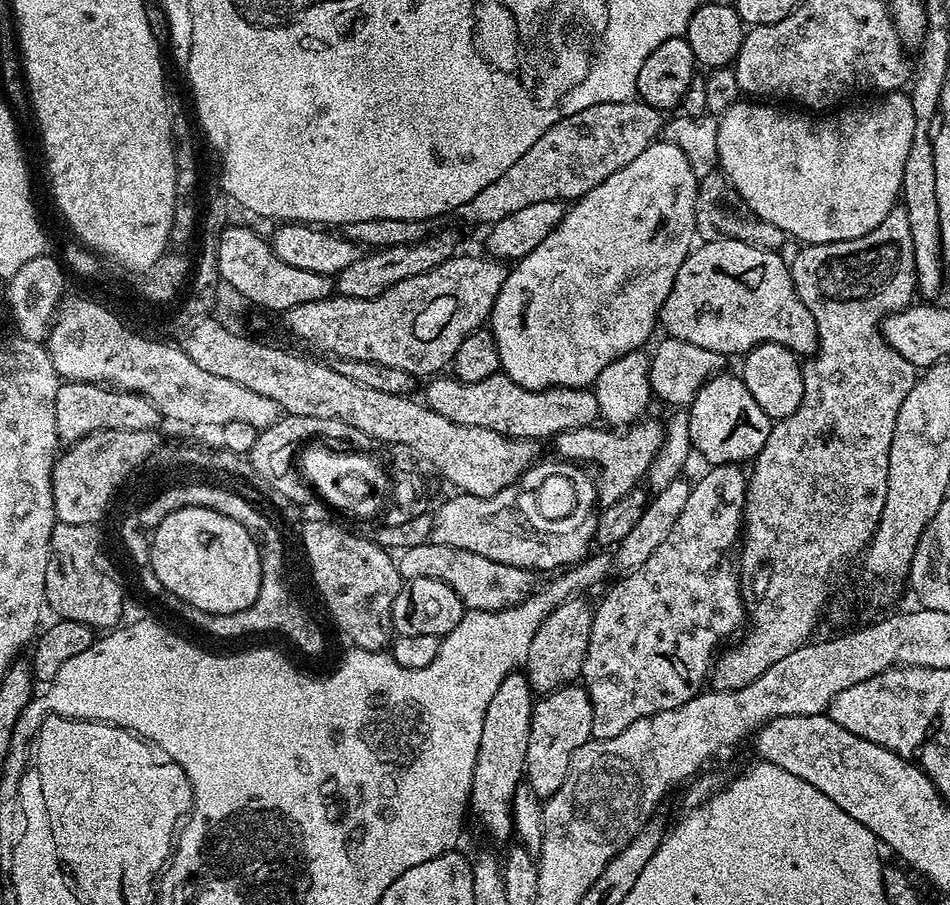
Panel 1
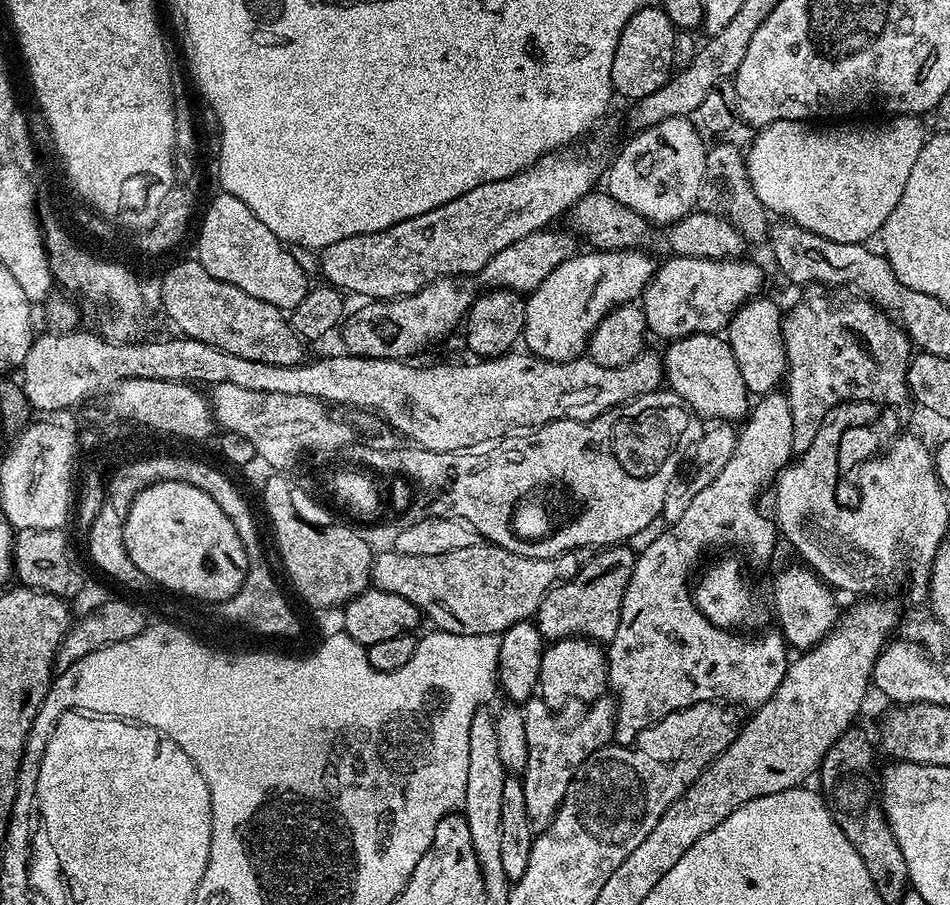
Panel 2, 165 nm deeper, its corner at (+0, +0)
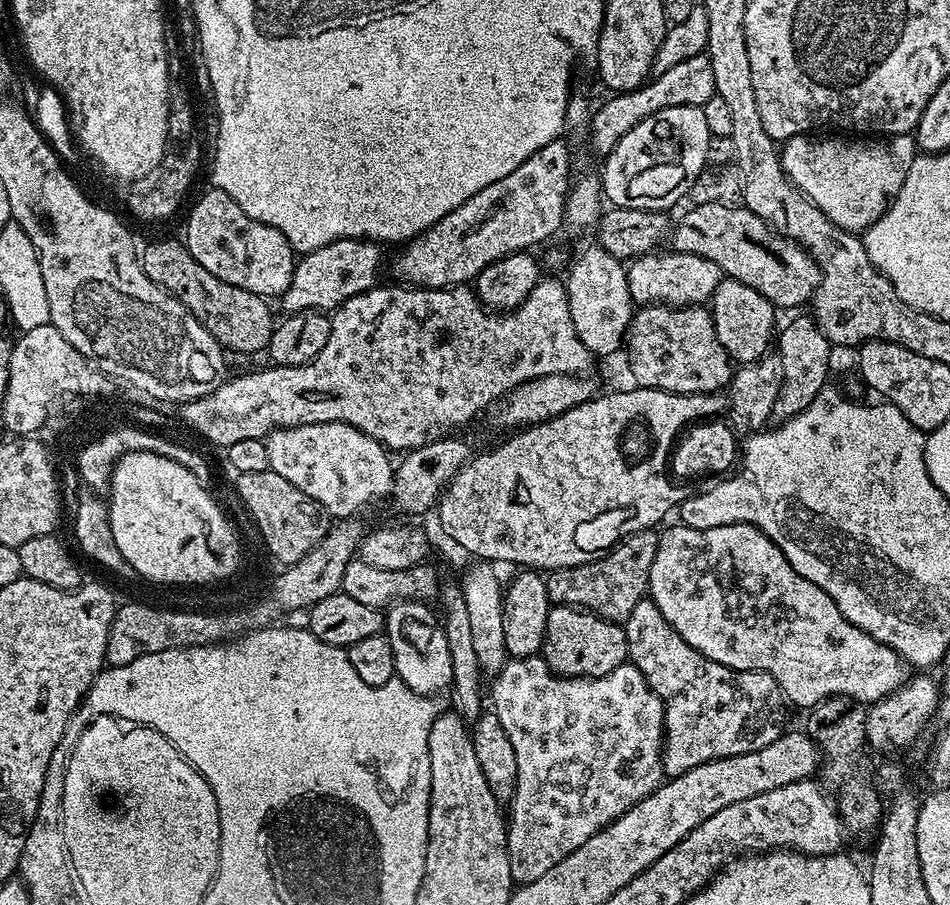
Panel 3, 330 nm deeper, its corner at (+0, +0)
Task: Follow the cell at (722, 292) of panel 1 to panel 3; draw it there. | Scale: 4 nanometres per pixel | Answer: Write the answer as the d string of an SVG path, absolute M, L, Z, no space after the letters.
M653 250L646 256L635 257L627 265L628 285L630 286L630 298L633 305L667 304L669 308L690 308L707 305L722 279L719 266L706 258L698 258L698 254L686 254L685 252L671 250L665 252L665 256L663 256L663 251Z

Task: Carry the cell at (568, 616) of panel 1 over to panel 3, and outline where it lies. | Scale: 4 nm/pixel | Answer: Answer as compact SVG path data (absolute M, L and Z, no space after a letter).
M655 531L635 532L633 536L582 566L553 568L547 573L548 599L553 605L582 608L604 620L623 622L630 610L648 596L648 579L659 535Z

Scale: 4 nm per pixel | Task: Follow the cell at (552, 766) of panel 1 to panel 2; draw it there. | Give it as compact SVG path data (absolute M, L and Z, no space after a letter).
M572 636L569 640L556 640L545 647L538 696L546 702L548 708L564 710L560 708L575 700L580 706L587 706L592 701L601 699L608 691L608 657L597 641Z

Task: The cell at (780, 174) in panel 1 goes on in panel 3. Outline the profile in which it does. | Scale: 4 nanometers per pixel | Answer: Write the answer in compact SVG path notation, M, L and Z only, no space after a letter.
M816 134L791 136L783 141L780 148L780 161L784 173L794 182L802 194L806 194L838 227L848 232L863 233L888 209L892 199L902 190L902 182L906 182L906 174L910 174L910 166L916 161L918 149L911 135L890 136L887 138L848 138L852 140L835 140L832 136L824 136L819 140Z

